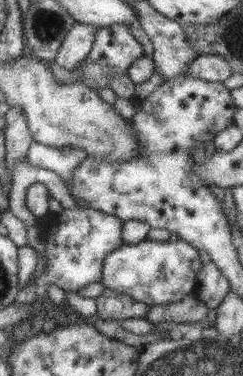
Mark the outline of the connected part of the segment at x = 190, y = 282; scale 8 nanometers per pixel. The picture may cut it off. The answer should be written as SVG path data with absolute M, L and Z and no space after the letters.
M145 238L135 244L122 244L108 253L101 267L100 282L105 289L118 290L133 300L147 305L175 302L197 287L196 274L202 263L197 249L185 241L172 238L157 242Z

